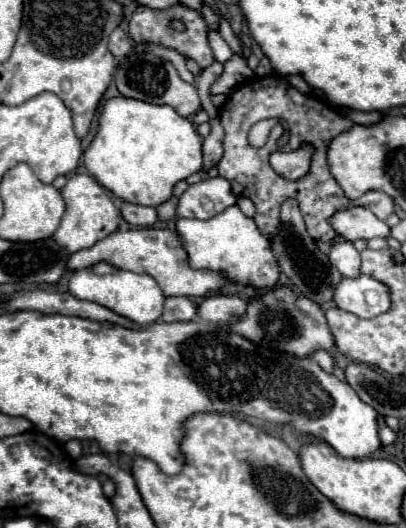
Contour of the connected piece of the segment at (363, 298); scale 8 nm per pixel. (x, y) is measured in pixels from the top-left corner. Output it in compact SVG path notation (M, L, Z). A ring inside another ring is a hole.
M360 275L358 279L342 279L334 291L334 301L340 309L362 319L372 319L390 309L390 289L386 283Z

